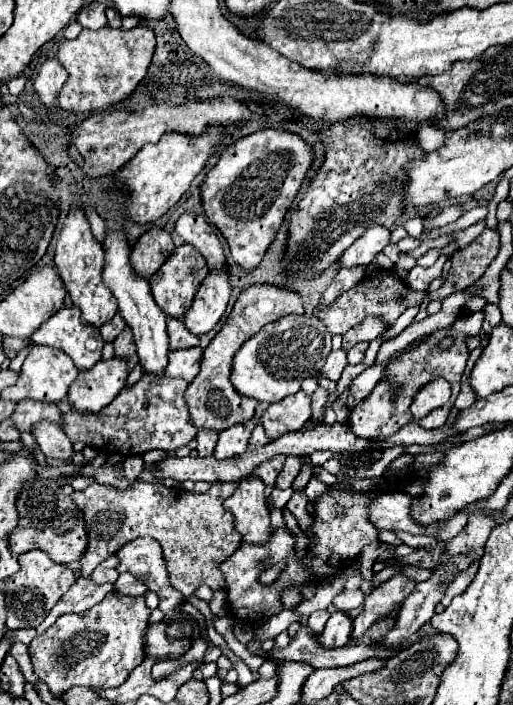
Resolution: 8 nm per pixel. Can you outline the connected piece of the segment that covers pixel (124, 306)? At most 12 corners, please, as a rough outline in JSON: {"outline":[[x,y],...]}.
{"outline":[[122,231],[106,233],[104,283],[132,329],[144,375],[164,377],[166,313],[134,275]]}

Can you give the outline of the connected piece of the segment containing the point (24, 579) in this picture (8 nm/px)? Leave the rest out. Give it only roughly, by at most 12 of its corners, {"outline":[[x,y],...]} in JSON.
{"outline":[[44,551],[6,583],[8,629],[38,627],[76,575]]}

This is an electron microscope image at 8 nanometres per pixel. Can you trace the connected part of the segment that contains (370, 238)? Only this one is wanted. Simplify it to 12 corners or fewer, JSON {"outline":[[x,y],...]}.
{"outline":[[374,225],[338,259],[340,269],[368,265],[388,245],[390,231]]}

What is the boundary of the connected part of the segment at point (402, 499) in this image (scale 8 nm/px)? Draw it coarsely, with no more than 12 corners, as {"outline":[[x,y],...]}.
{"outline":[[386,491],[370,501],[378,529],[432,535],[440,523],[412,521],[412,495]]}

